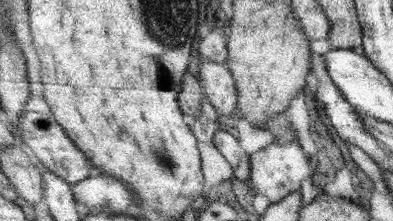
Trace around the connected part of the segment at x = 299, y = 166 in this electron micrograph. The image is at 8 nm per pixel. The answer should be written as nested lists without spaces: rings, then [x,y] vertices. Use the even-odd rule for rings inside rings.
[[[275,142],[263,152],[251,154],[250,181],[252,187],[259,193],[264,194],[271,204],[281,202],[289,193],[301,190],[306,182],[313,176],[315,166],[305,156],[303,148],[297,142],[279,144]]]

